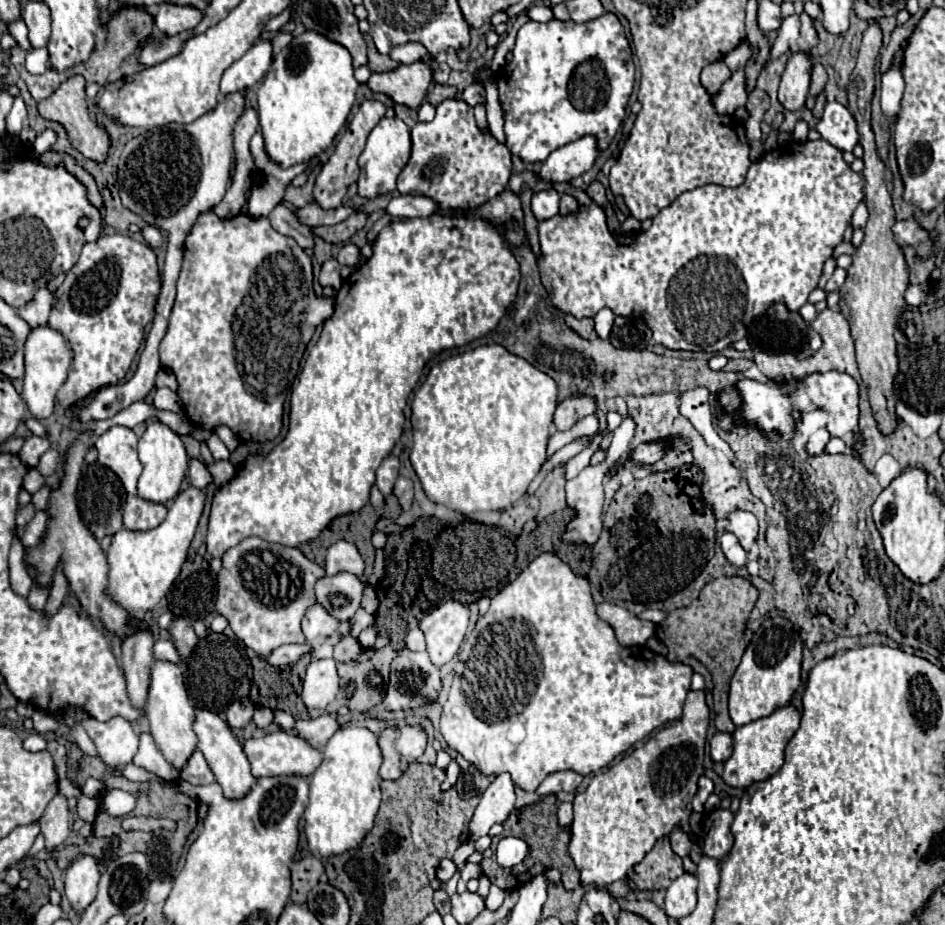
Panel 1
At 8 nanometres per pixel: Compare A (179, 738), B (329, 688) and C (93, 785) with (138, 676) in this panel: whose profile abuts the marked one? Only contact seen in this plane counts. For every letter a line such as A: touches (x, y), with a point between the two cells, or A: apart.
A: touches (149, 683)
B: apart
C: apart

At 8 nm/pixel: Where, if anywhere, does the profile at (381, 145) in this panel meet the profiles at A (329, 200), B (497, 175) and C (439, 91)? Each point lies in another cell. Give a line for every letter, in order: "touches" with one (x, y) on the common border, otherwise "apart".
A: touches (363, 148)
B: touches (407, 162)
C: apart

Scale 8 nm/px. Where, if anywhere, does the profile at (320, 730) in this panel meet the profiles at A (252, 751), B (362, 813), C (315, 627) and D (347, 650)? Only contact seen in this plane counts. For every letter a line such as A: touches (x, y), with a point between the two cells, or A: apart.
A: touches (305, 741)
B: touches (330, 737)
C: apart
D: apart

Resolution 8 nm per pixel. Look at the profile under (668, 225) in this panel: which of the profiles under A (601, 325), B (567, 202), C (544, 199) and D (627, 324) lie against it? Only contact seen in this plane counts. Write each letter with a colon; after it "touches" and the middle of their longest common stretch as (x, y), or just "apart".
A: touches (605, 307)
B: touches (569, 213)
C: touches (550, 217)
D: touches (643, 319)

